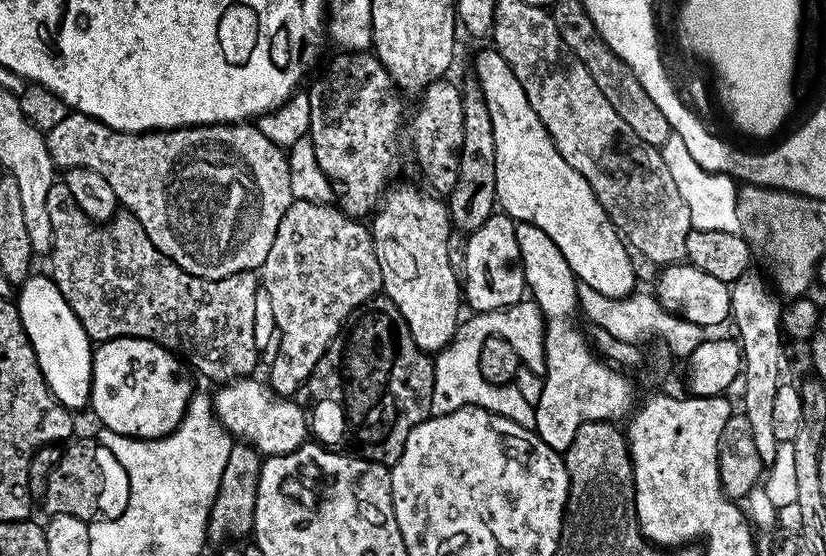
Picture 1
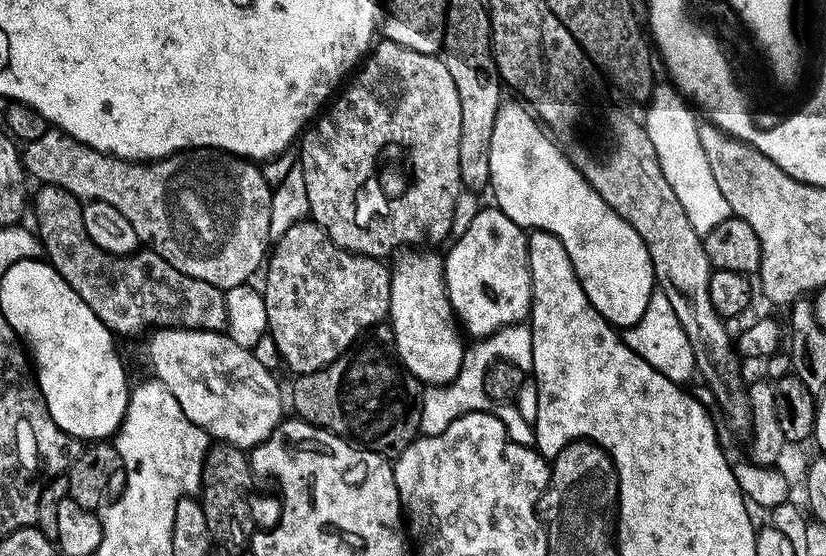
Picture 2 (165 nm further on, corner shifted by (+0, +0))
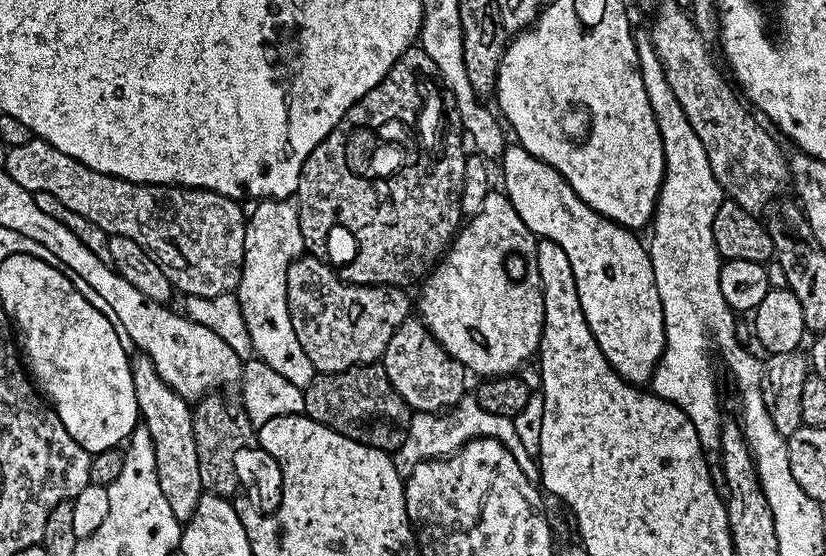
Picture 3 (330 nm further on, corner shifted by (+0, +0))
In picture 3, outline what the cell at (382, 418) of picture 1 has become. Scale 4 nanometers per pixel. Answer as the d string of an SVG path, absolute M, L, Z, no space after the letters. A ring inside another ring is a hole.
M383 363L356 364L341 372L321 372L304 389L303 415L314 422L371 448L389 454L406 442L414 415L408 404L392 389Z

